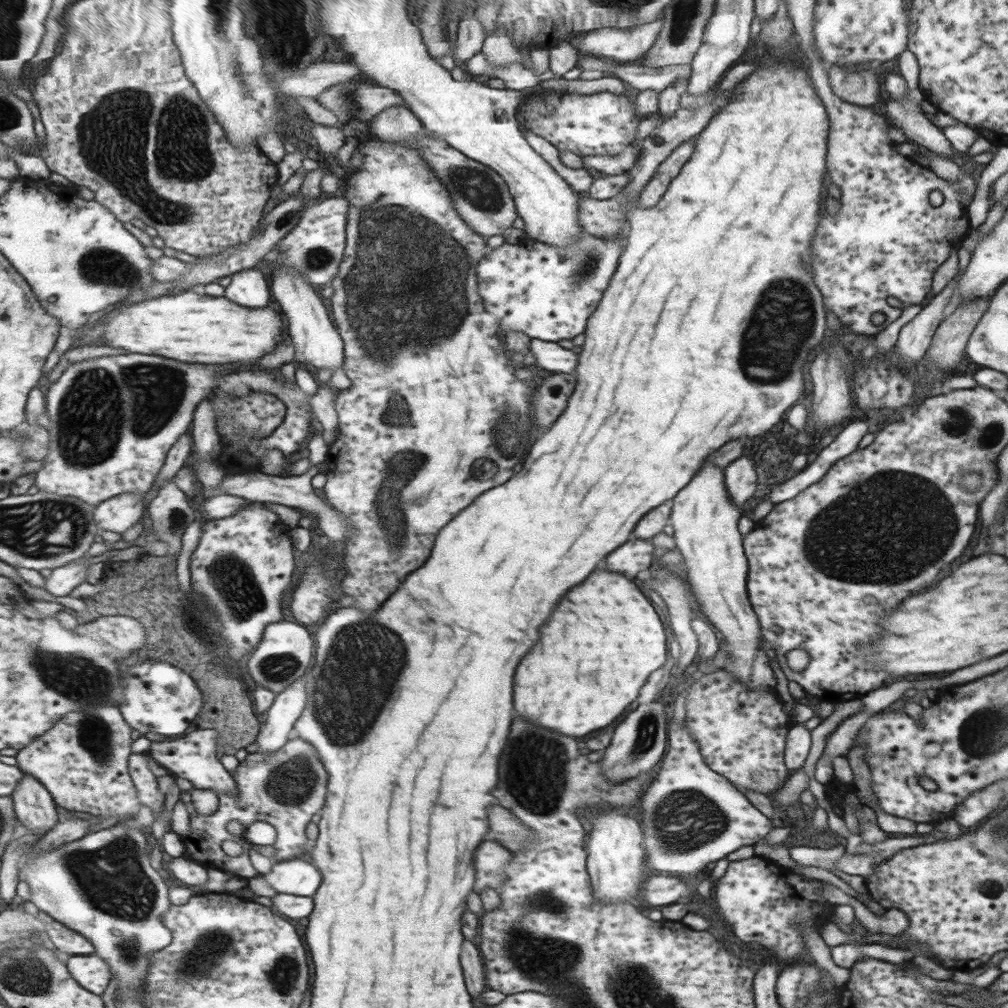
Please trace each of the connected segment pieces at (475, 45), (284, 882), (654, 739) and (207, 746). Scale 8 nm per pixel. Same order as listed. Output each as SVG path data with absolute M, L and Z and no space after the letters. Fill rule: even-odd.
M478 20L460 21L458 26L453 57L463 66L469 58L481 50L487 34L483 24Z
M309 856L274 863L272 870L262 877L272 882L270 885L277 893L314 898L324 882L323 872Z
M657 700L650 704L640 704L634 712L630 712L622 726L614 730L614 738L610 746L604 750L602 757L602 773L608 782L624 782L628 778L636 778L638 774L650 773L652 766L662 758L666 752L666 706Z
M198 730L198 732L188 734L186 738L178 738L170 742L154 742L152 756L161 766L166 769L170 768L169 771L176 774L177 778L190 780L196 789L237 793L238 781L223 764L223 760L220 760L216 742L220 742L218 730Z

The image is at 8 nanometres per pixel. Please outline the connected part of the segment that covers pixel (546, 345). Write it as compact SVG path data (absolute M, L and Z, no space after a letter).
M532 339L529 350L534 353L534 366L540 370L548 370L546 374L575 372L578 366L579 354L572 349L562 348L557 342Z

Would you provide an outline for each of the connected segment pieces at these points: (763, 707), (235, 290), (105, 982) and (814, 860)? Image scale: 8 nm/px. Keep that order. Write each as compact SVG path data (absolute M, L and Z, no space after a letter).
M724 669L706 675L698 675L686 697L686 722L689 731L696 738L703 754L704 762L713 770L730 780L742 791L756 791L773 796L787 782L787 766L784 762L784 749L792 728L785 711L784 702L776 700L774 692L768 689L749 689L732 673Z
M248 269L238 272L228 288L228 298L248 308L266 308L272 302L272 286L264 272Z
M98 953L72 956L68 964L71 973L96 994L104 994L112 984L114 976L111 964Z
M838 845L835 848L820 849L816 847L796 846L789 849L790 858L802 868L822 868L834 872L838 858L844 854L844 846Z

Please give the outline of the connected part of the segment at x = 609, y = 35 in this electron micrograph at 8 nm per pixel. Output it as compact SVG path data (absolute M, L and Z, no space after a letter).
M663 18L652 23L621 29L613 26L583 33L580 54L608 57L608 60L640 60L652 48L663 27Z

